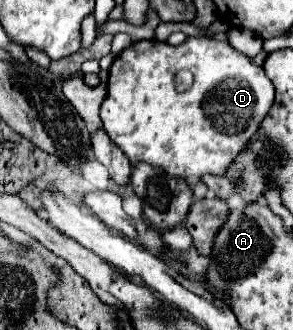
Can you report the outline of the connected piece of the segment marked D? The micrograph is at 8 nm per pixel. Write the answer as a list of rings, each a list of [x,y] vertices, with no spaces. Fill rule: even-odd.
[[[190,37],[178,47],[160,41],[136,41],[114,59],[108,73],[108,95],[100,107],[100,119],[108,137],[130,159],[132,167],[144,161],[186,181],[200,179],[208,173],[222,177],[236,155],[248,149],[250,139],[258,133],[262,117],[266,117],[274,103],[274,87],[262,67],[256,67],[250,57],[228,43],[206,37]],[[178,71],[192,73],[192,85],[184,91],[178,91],[174,85]]]

